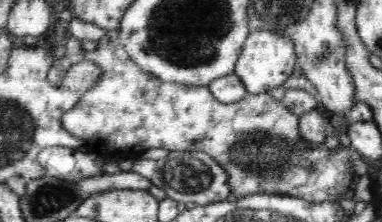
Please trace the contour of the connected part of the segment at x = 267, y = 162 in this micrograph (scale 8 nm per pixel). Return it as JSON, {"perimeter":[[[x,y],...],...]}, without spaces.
{"perimeter":[[[108,36],[97,41],[93,51],[82,49],[78,53],[66,53],[60,58],[53,56],[53,66],[48,70],[47,79],[55,86],[65,85],[67,71],[80,62],[95,63],[103,71],[96,83],[82,94],[78,103],[61,117],[63,128],[84,140],[83,152],[96,154],[104,161],[120,157],[136,161],[148,149],[163,148],[172,155],[176,155],[176,151],[200,149],[224,168],[228,174],[230,192],[238,199],[246,196],[254,198],[266,193],[293,196],[305,199],[308,203],[337,203],[338,199],[350,193],[355,174],[350,151],[343,146],[335,151],[325,147],[325,143],[311,148],[311,144],[300,134],[299,117],[286,109],[282,100],[274,99],[268,92],[246,94],[244,99],[240,98],[234,103],[222,103],[206,86],[162,81],[145,72],[130,59],[118,38]]]}

